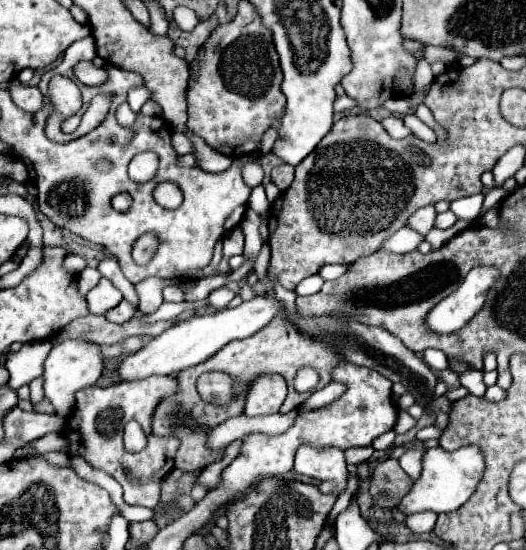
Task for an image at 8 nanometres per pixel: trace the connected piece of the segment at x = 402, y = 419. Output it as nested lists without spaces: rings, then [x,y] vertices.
[[[401,410],[401,412],[399,412],[399,420],[397,420],[397,424],[395,424],[395,428],[393,428],[393,430],[395,430],[397,434],[403,434],[403,432],[411,430],[415,424],[417,424],[417,420],[415,420],[409,412]]]

